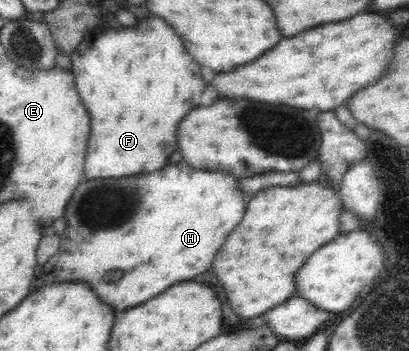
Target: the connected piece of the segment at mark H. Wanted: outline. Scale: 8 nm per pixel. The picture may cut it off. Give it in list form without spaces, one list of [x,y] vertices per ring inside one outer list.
[[[181,160],[179,164],[171,164],[171,166],[163,166],[159,170],[155,170],[153,174],[137,174],[137,176],[125,176],[125,178],[99,178],[99,180],[83,180],[79,182],[79,186],[75,188],[75,192],[69,198],[67,202],[67,208],[65,208],[65,226],[59,225],[59,228],[65,228],[61,240],[59,240],[58,251],[51,257],[49,262],[41,268],[41,272],[36,277],[36,282],[42,284],[51,284],[51,282],[63,282],[63,280],[82,280],[99,294],[99,298],[110,304],[115,311],[125,310],[131,308],[131,306],[137,306],[157,294],[161,294],[163,290],[167,290],[169,286],[177,284],[177,282],[183,282],[195,278],[195,276],[209,270],[211,268],[211,262],[217,254],[217,250],[223,246],[225,238],[229,236],[231,230],[235,230],[237,222],[243,220],[243,214],[245,214],[245,196],[241,190],[238,179],[234,174],[226,172],[226,170],[199,170],[193,168],[190,164]]]

